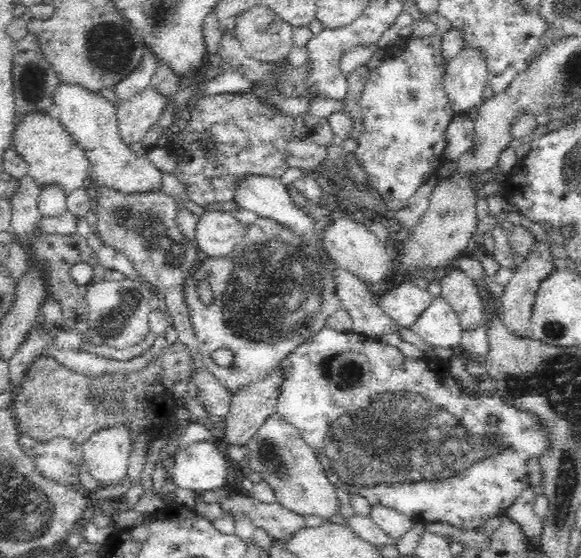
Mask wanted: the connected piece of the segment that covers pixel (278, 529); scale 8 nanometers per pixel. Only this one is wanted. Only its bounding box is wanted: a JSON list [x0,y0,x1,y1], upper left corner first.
[221,491,307,542]

